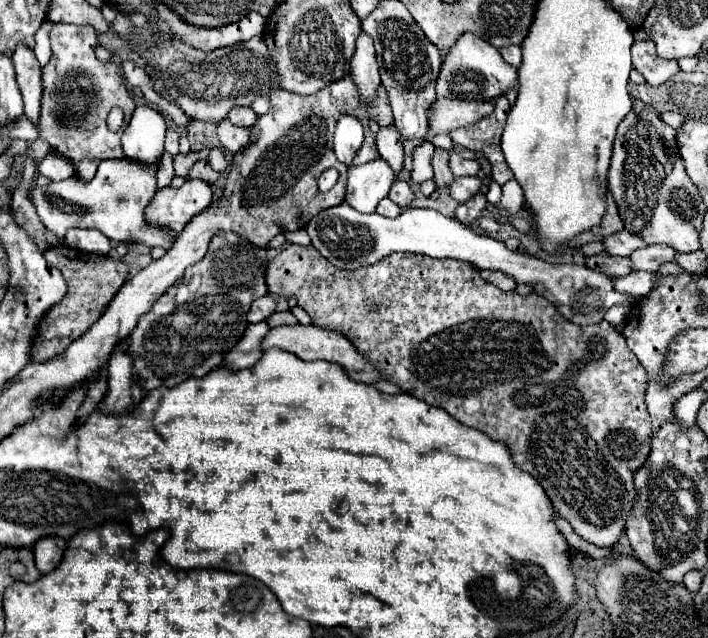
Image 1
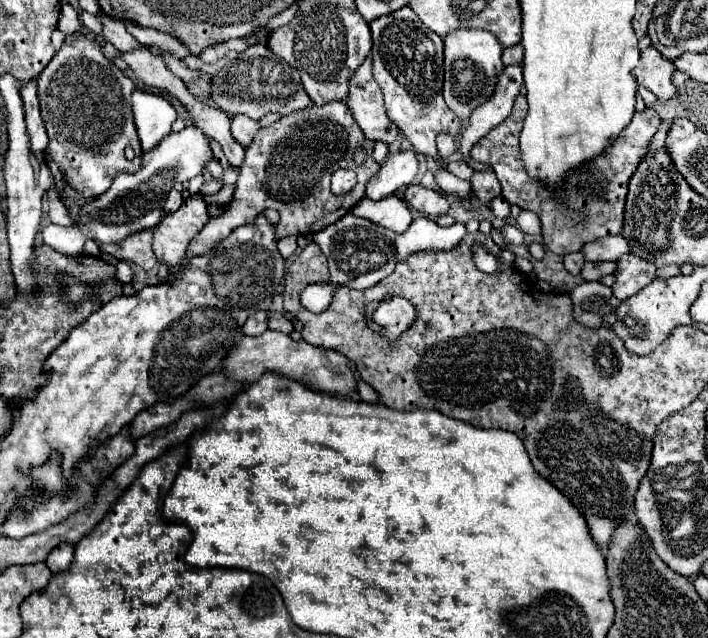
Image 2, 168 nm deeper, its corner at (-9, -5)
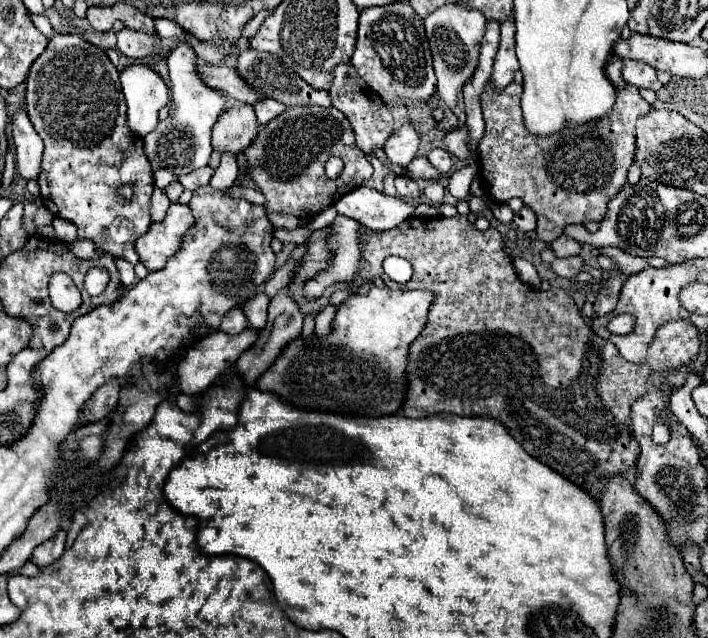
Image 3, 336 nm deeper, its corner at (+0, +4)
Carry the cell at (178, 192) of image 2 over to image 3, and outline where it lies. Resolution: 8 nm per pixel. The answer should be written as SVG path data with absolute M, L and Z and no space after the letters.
M156 188L154 194L152 194L152 204L150 204L150 220L152 222L162 222L162 218L166 218L168 206L170 206L168 196L164 194L164 190Z

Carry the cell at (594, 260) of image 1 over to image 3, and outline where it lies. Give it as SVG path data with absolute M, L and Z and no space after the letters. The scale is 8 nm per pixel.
M568 256L568 258L556 258L550 266L552 266L554 274L558 274L562 278L576 278L582 264L584 262L582 262L580 256Z

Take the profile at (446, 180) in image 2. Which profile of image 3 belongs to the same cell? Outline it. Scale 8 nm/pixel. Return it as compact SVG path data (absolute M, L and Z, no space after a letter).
M414 158L410 166L406 166L406 172L410 172L414 180L438 180L440 178L440 172L434 170L434 166L426 162L426 158Z

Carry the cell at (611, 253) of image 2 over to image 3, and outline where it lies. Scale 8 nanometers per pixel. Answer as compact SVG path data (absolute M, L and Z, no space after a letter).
M560 236L558 240L554 240L550 244L550 250L558 256L558 258L566 258L566 256L576 256L580 254L580 244L574 240L574 238L568 238L568 236Z

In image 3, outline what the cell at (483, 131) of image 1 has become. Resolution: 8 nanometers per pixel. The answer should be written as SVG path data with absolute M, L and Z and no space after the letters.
M490 82L484 86L480 104L482 104L484 120L486 120L486 130L478 144L480 180L486 192L500 204L506 204L514 196L522 198L524 204L532 208L538 216L538 228L536 228L538 238L550 244L554 238L558 238L564 232L564 226L568 224L586 224L590 220L594 222L602 220L602 216L606 214L608 202L624 186L628 168L634 160L636 120L648 110L652 110L652 106L640 96L636 86L626 84L624 90L616 90L616 102L612 106L612 112L606 118L580 124L576 128L564 130L562 134L552 134L552 138L534 138L534 134L528 134L524 126L520 98L522 98L522 86L516 82L510 82L506 90L494 90Z

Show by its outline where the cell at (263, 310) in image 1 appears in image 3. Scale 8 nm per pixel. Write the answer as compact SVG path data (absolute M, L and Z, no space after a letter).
M240 308L230 310L222 318L222 324L220 324L220 330L226 332L226 334L240 334L244 328L246 328L246 316L244 316L244 312Z

